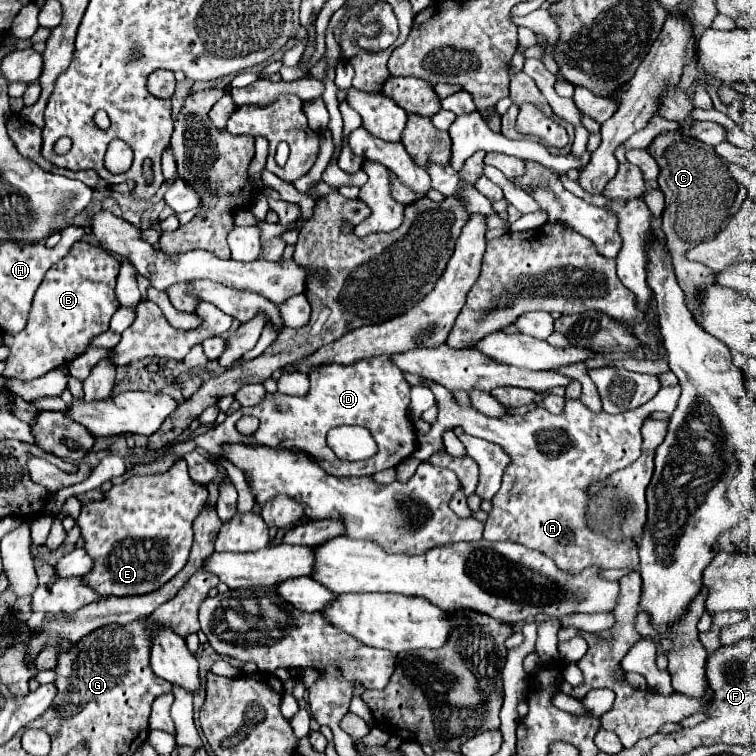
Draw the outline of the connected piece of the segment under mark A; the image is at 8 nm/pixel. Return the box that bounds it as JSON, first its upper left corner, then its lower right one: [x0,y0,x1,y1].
[414,378,680,572]

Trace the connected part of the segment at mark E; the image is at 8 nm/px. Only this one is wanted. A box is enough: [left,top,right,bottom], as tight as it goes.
[76,460,208,596]

